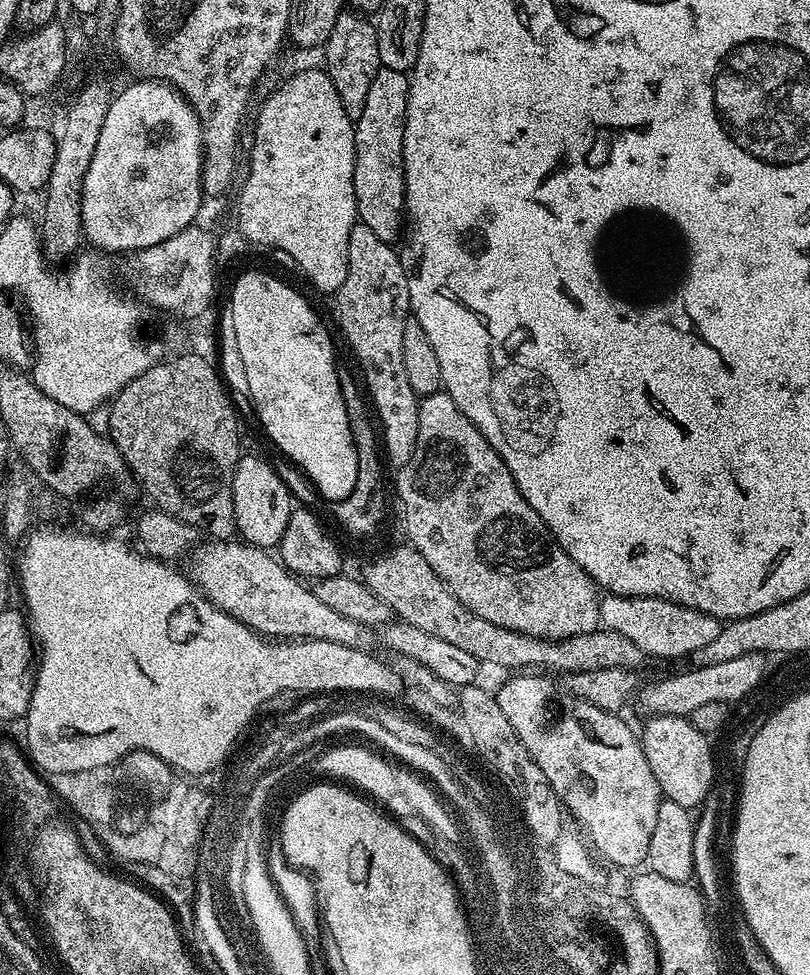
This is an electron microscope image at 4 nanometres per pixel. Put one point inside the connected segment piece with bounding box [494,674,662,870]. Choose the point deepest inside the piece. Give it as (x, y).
(596, 766)

